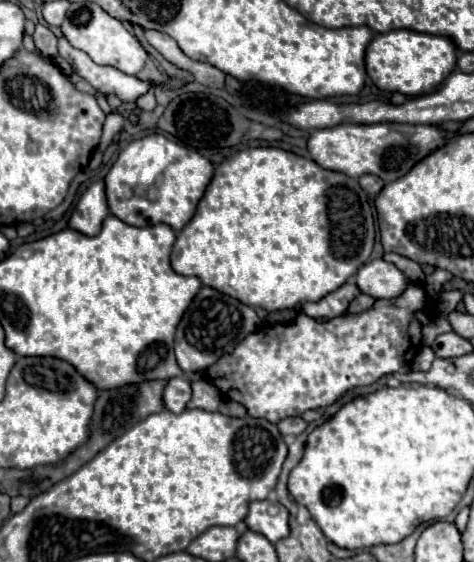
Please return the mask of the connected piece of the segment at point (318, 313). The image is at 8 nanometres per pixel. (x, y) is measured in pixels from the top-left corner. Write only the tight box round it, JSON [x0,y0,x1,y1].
[298,282,360,318]

